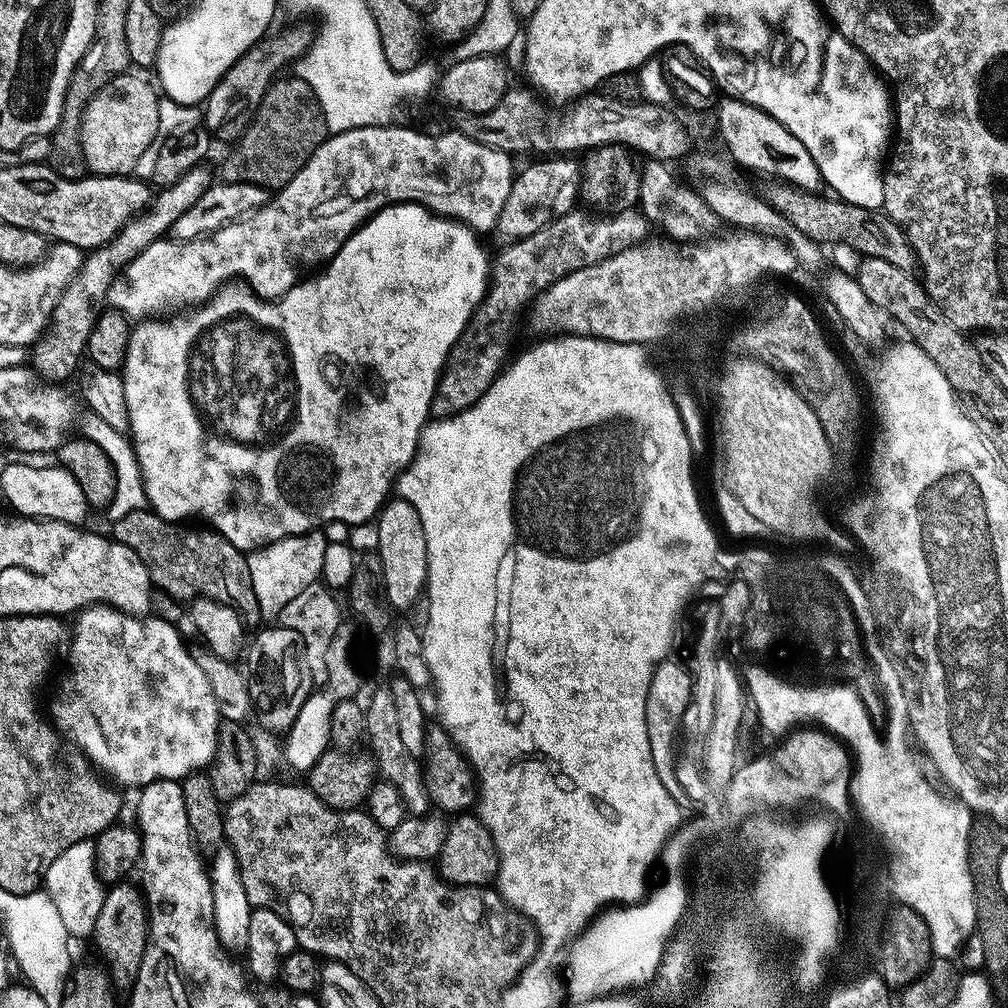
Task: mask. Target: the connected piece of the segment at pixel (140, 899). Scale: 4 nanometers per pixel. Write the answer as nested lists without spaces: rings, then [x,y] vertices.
[[[121,882],[105,891],[102,910],[98,910],[98,922],[94,922],[90,940],[100,951],[99,959],[111,983],[117,989],[134,987],[148,945],[148,905],[144,903],[144,893],[137,885],[135,888],[132,882]]]

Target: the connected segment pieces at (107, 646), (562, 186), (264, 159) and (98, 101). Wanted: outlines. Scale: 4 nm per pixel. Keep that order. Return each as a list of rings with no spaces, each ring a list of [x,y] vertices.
[[[94,604],[83,609],[75,617],[76,625],[73,628],[71,625],[70,628],[72,645],[68,648],[68,669],[65,670],[64,677],[61,678],[60,685],[56,688],[56,697],[52,700],[52,716],[50,712],[51,723],[65,741],[73,740],[81,748],[77,749],[109,781],[117,780],[117,782],[112,782],[117,785],[125,784],[126,787],[133,788],[133,790],[139,790],[144,785],[152,784],[156,780],[183,781],[185,779],[184,775],[191,768],[207,769],[212,762],[212,755],[216,749],[216,732],[220,729],[222,723],[222,717],[214,698],[214,690],[210,690],[210,682],[206,682],[206,674],[202,674],[202,670],[198,667],[198,662],[194,662],[189,645],[184,645],[184,640],[180,637],[179,630],[168,620],[146,619],[148,618],[141,618],[131,612],[122,612],[119,608],[112,607],[111,604]]]
[[[562,156],[541,160],[544,161],[528,167],[512,181],[510,194],[506,198],[505,205],[502,206],[502,213],[499,214],[494,229],[494,236],[497,236],[499,245],[513,244],[522,238],[537,233],[550,221],[557,220],[557,218],[573,211],[573,208],[577,205],[581,169],[579,163],[572,161],[575,159]]]
[[[294,76],[286,80],[280,78],[273,81],[254,115],[256,118],[252,126],[241,136],[238,144],[223,162],[221,179],[227,183],[261,185],[269,190],[279,190],[296,176],[298,170],[316,152],[318,145],[327,140],[329,130],[325,124],[325,116],[309,84]]]
[[[125,74],[116,76],[105,88],[92,96],[92,101],[80,116],[80,145],[84,155],[84,166],[89,173],[97,176],[127,176],[135,170],[135,163],[144,151],[157,139],[159,133],[158,106],[161,97],[140,76]]]

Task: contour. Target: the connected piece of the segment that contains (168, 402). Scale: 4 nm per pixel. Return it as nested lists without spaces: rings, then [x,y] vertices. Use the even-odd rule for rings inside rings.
[[[389,204],[387,208],[384,208],[382,211],[377,212],[376,215],[364,221],[364,223],[353,232],[352,237],[336,251],[336,255],[328,261],[326,267],[312,274],[317,274],[317,276],[309,275],[307,278],[301,279],[290,291],[285,292],[283,296],[275,300],[265,300],[264,297],[257,296],[256,293],[248,287],[247,283],[244,282],[236,282],[240,284],[221,283],[207,300],[203,301],[199,306],[193,307],[196,309],[194,309],[193,312],[186,313],[185,316],[172,316],[169,320],[156,320],[160,318],[141,319],[139,323],[133,327],[132,333],[130,334],[130,342],[126,350],[122,375],[124,378],[126,414],[128,415],[127,435],[132,441],[132,449],[138,458],[138,466],[140,467],[142,482],[144,483],[146,498],[148,499],[147,507],[151,509],[151,511],[159,514],[164,520],[188,522],[191,521],[191,516],[197,516],[197,518],[200,519],[197,521],[207,522],[215,531],[221,532],[234,547],[240,549],[240,551],[245,554],[257,548],[265,548],[267,544],[273,544],[274,541],[281,540],[287,536],[301,536],[303,532],[310,532],[324,526],[320,524],[332,524],[335,520],[340,524],[345,524],[345,526],[369,523],[389,499],[390,493],[394,488],[393,478],[403,473],[404,468],[407,467],[414,458],[416,450],[421,447],[419,442],[420,432],[430,419],[432,399],[436,393],[436,383],[440,380],[440,373],[444,370],[444,363],[448,360],[450,350],[456,345],[461,334],[463,334],[464,327],[467,326],[469,320],[472,319],[472,313],[475,312],[477,306],[484,300],[484,293],[488,291],[490,256],[484,253],[484,248],[480,245],[480,240],[481,237],[477,235],[477,233],[467,228],[465,224],[461,224],[459,220],[450,220],[447,216],[438,216],[430,209],[423,208],[421,204]],[[202,424],[212,426],[212,432],[214,432],[214,438],[212,438],[210,442],[206,440],[206,446],[204,446],[204,448],[202,448],[202,444],[200,444],[202,440],[200,440],[200,430],[198,430]]]

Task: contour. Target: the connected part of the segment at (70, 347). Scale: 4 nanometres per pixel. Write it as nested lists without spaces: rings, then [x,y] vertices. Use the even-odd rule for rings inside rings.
[[[204,167],[191,168],[173,184],[159,189],[151,197],[148,206],[139,215],[125,220],[119,232],[108,243],[103,244],[101,248],[91,249],[85,255],[84,263],[58,298],[48,327],[41,332],[40,339],[31,345],[30,367],[40,380],[68,382],[64,380],[70,379],[71,376],[73,379],[77,375],[98,309],[105,303],[108,293],[113,291],[118,277],[127,269],[124,267],[128,263],[136,262],[138,254],[142,254],[146,246],[150,246],[156,240],[165,239],[171,233],[174,222],[178,222],[178,218],[182,218],[182,214],[186,214],[186,210],[190,210],[190,206],[194,206],[194,202],[198,202],[198,198],[202,198],[202,194],[206,194],[208,187],[214,183],[211,170]]]

